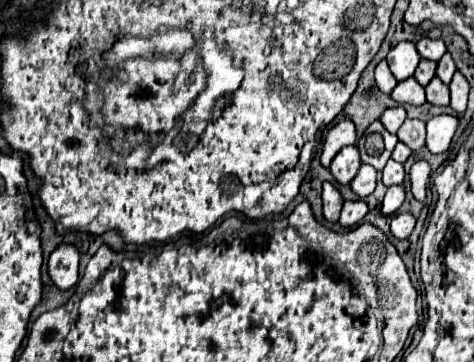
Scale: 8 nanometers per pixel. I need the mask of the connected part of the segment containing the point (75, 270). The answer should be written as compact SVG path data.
M61 244L51 256L49 256L49 276L55 282L57 288L69 290L79 280L79 250L75 244Z

